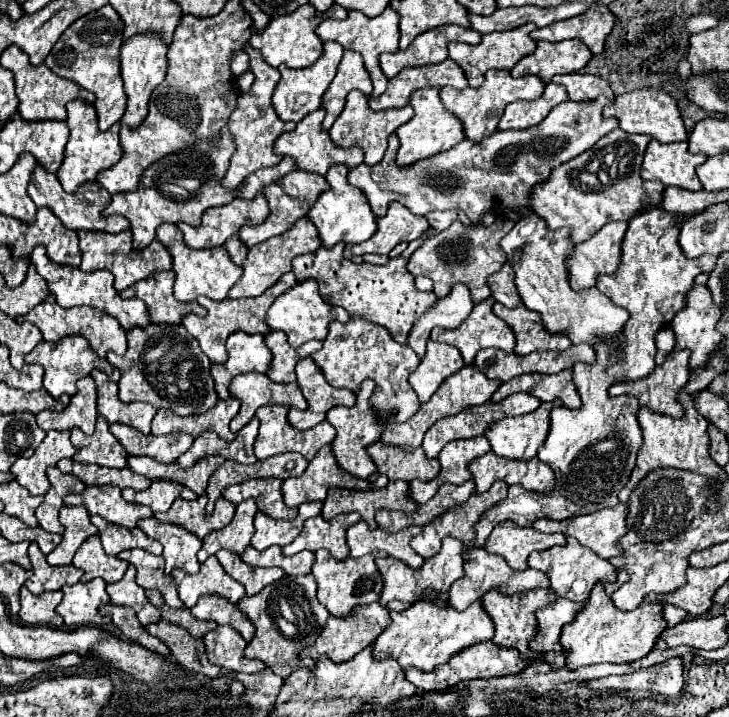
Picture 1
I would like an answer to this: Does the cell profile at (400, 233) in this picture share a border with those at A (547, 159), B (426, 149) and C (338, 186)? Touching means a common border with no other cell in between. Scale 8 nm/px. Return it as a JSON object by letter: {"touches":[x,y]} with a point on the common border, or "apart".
{"A":{"touches":[403,206]},"B":"apart","C":{"touches":[370,236]}}

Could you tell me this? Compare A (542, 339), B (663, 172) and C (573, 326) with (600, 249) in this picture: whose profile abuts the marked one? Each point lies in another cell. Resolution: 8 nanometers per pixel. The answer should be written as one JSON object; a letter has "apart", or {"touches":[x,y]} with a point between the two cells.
{"A":"apart","B":"apart","C":{"touches":[569,275]}}

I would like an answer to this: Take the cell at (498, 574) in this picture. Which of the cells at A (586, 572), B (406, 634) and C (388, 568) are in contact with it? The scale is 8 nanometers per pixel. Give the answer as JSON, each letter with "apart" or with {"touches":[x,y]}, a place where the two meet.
{"A":{"touches":[544,573]},"B":{"touches":[465,609]},"C":{"touches":[456,580]}}

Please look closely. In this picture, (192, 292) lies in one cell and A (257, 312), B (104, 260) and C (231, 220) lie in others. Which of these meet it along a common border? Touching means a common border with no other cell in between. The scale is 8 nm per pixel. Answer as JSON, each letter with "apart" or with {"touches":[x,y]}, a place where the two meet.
{"A":{"touches":[210,298]},"B":{"touches":[167,251]},"C":{"touches":[190,246]}}

